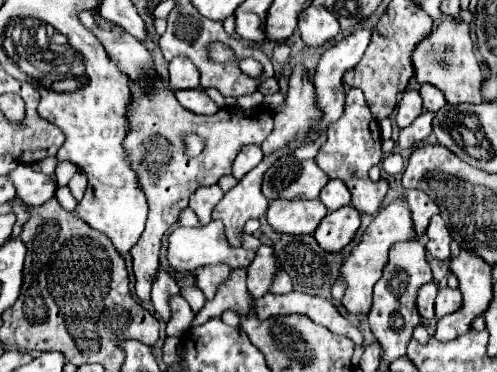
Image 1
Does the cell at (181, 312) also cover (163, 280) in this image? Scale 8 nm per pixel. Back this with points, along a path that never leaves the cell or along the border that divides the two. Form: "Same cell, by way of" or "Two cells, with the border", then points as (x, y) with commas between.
Two cells, with the border (167, 323), (169, 323), (171, 318), (171, 308), (169, 299), (171, 297), (181, 295)

